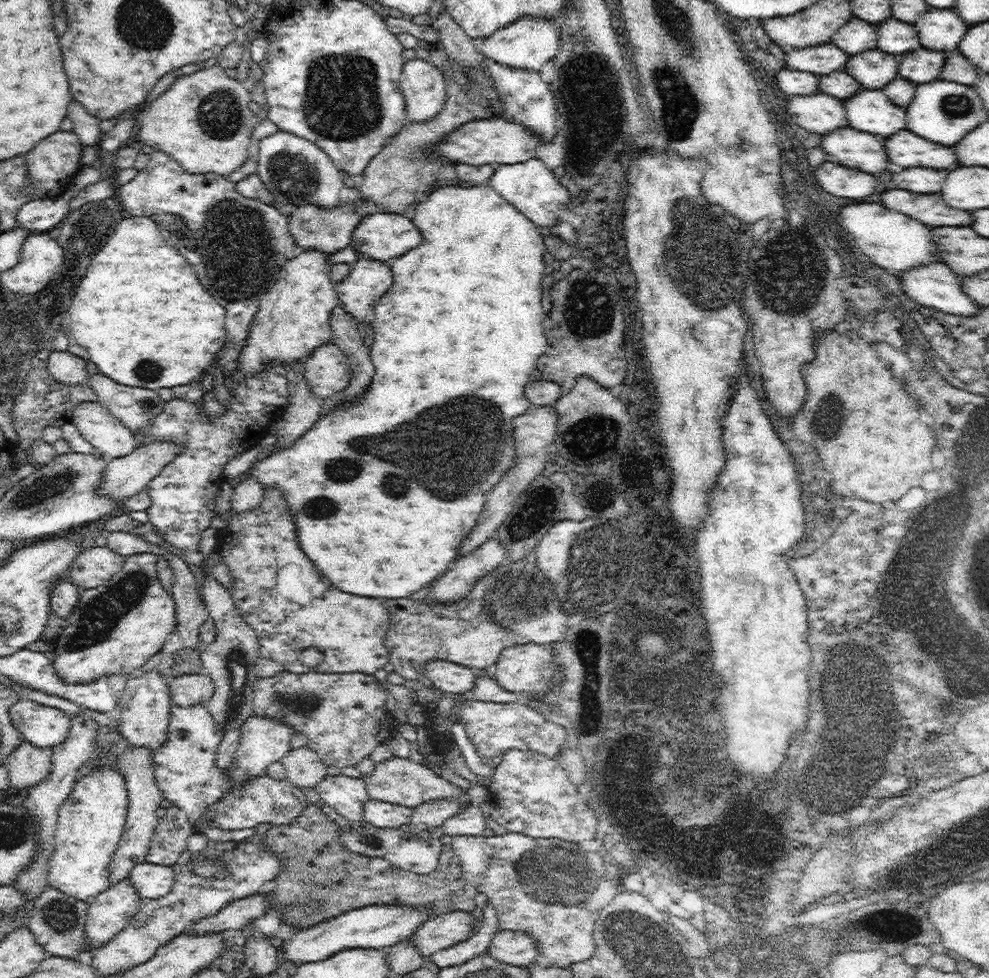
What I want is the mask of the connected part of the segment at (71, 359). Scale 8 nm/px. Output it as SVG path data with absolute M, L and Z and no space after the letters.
M53 348L48 355L47 371L56 381L73 385L89 379L86 361L69 351L58 351Z

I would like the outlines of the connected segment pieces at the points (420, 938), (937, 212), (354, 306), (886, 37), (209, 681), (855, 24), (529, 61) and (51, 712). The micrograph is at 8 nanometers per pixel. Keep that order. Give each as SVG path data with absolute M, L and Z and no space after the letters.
M453 910L424 922L411 938L420 949L420 953L428 958L439 950L450 948L470 938L476 924L477 921L471 913Z
M888 190L882 194L884 206L904 212L928 226L970 226L972 214L950 208L940 194L914 194L908 190Z
M362 256L351 265L349 275L335 284L339 301L359 323L370 324L376 304L394 282L390 262Z
M888 18L884 24L878 24L878 48L892 54L916 50L920 48L918 32L912 24Z
M204 672L178 674L176 678L168 679L168 684L172 704L180 707L194 704L206 707L215 692L213 679Z
M852 18L832 36L832 42L848 54L860 54L876 48L876 28L866 20Z
M526 15L493 32L488 38L477 41L478 51L500 64L512 68L538 71L548 60L552 60L560 48L560 33L554 19Z
M33 701L16 702L10 708L11 722L36 748L55 747L66 740L71 719L58 708Z

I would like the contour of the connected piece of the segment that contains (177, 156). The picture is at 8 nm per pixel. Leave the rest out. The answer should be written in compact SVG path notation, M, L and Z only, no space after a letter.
M213 65L190 75L177 77L168 90L151 102L139 129L140 139L145 145L162 150L179 162L179 166L191 174L215 173L227 177L248 161L248 148L252 132L261 121L250 111L252 93L238 79L227 76L224 68Z

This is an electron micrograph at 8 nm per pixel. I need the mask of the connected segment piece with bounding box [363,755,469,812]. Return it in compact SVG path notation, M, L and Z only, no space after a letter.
M393 755L391 758L386 758L380 763L376 763L373 769L374 772L372 774L368 774L368 776L363 778L367 794L372 800L400 804L414 809L416 806L428 801L452 797L452 799L456 799L460 803L458 812L469 805L469 797L466 791L436 775L434 770L425 767L422 763L416 763L408 758L400 758Z

